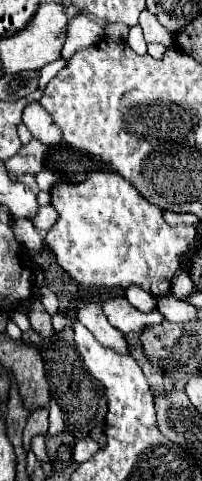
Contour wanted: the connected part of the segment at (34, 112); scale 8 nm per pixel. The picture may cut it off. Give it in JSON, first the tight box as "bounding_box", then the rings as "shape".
{"bounding_box":[23,101,65,147],"shape":[[[33,101],[25,107],[23,123],[27,125],[27,129],[31,131],[31,135],[35,139],[39,139],[41,143],[45,143],[49,147],[59,147],[65,143],[61,129],[53,123],[51,115],[41,107],[39,101]]]}

